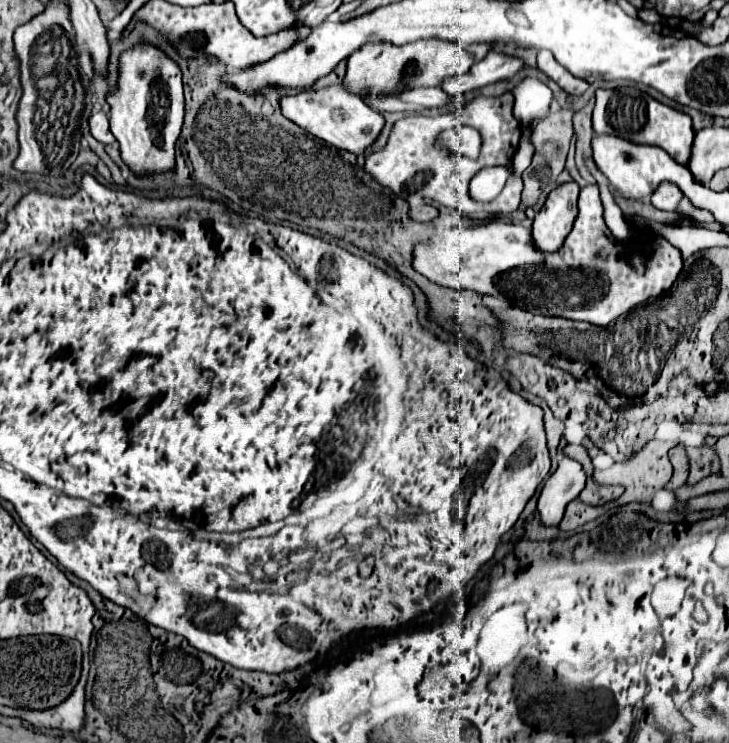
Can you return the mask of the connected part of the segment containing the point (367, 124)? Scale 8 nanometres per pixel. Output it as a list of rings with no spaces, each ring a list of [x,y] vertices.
[[[340,84],[318,90],[318,92],[304,90],[296,96],[284,96],[280,100],[280,106],[282,106],[282,114],[288,120],[296,122],[306,132],[314,134],[320,140],[330,142],[338,150],[346,150],[356,156],[360,156],[366,148],[370,148],[378,140],[378,136],[384,128],[382,114],[374,112],[360,96],[350,94]]]

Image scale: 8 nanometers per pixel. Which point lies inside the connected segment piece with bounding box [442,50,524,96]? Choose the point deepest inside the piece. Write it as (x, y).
(495, 67)

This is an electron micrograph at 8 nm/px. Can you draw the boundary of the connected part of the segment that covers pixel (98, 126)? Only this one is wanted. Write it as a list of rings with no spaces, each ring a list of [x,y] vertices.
[[[96,112],[90,118],[90,134],[102,142],[102,144],[112,144],[116,138],[110,132],[110,124],[108,124],[108,116],[104,112]]]

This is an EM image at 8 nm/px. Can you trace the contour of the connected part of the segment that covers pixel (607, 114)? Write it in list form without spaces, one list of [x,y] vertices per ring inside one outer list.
[[[618,88],[618,90],[596,90],[596,106],[592,114],[592,124],[596,134],[618,136],[634,144],[658,146],[666,150],[676,162],[688,166],[694,146],[694,128],[688,114],[670,108],[652,96],[636,88]]]

